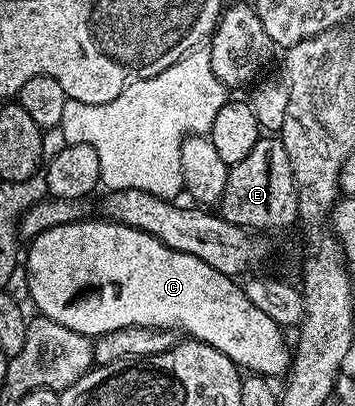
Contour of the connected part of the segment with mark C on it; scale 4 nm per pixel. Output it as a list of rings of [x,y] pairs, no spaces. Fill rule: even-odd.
[[[91,221],[54,226],[30,239],[28,246],[31,247],[25,250],[27,290],[42,317],[57,320],[57,324],[65,324],[65,328],[73,328],[73,332],[88,336],[130,326],[160,326],[176,332],[184,330],[187,333],[184,335],[194,341],[209,344],[217,348],[217,352],[225,352],[236,366],[244,371],[251,370],[247,372],[252,375],[276,380],[290,371],[293,350],[289,338],[287,342],[283,335],[286,334],[284,327],[278,326],[273,316],[265,316],[265,312],[245,296],[242,285],[232,275],[217,272],[217,268],[209,268],[205,260],[177,252],[151,234],[129,228],[123,222]],[[75,286],[95,286],[95,294],[91,294],[87,302],[75,302]]]

